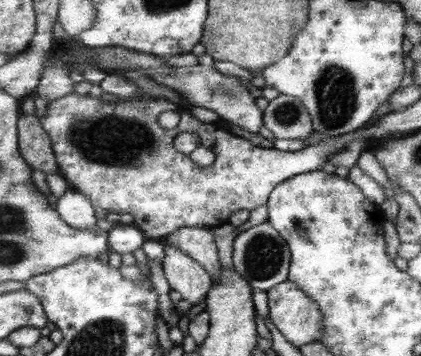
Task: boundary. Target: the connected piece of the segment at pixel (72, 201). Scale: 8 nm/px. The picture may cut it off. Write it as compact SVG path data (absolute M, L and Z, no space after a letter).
M72 186L66 188L63 197L57 201L56 209L59 216L74 228L93 228L97 224L94 206Z

